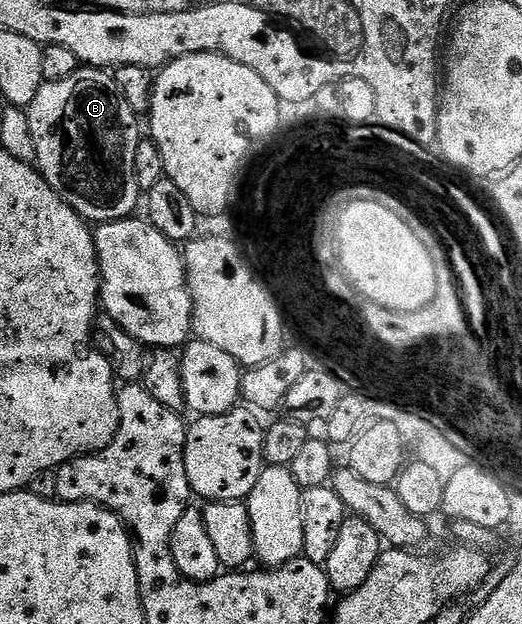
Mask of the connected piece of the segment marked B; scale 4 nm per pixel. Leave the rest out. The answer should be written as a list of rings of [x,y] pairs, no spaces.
[[[83,66],[76,73],[72,73],[72,77],[64,77],[64,81],[52,81],[51,83],[43,82],[40,93],[36,93],[36,97],[32,97],[29,107],[25,108],[28,117],[28,125],[32,125],[32,137],[36,141],[36,164],[42,176],[48,181],[48,185],[52,185],[52,189],[61,199],[64,200],[70,208],[81,215],[83,219],[94,225],[103,223],[111,223],[117,219],[128,219],[135,214],[134,211],[140,207],[140,192],[138,182],[136,181],[136,149],[138,142],[144,138],[143,132],[138,132],[139,116],[135,115],[134,110],[128,105],[128,101],[124,101],[124,97],[118,91],[118,86],[114,80],[113,74],[107,73],[105,70],[96,67]]]

